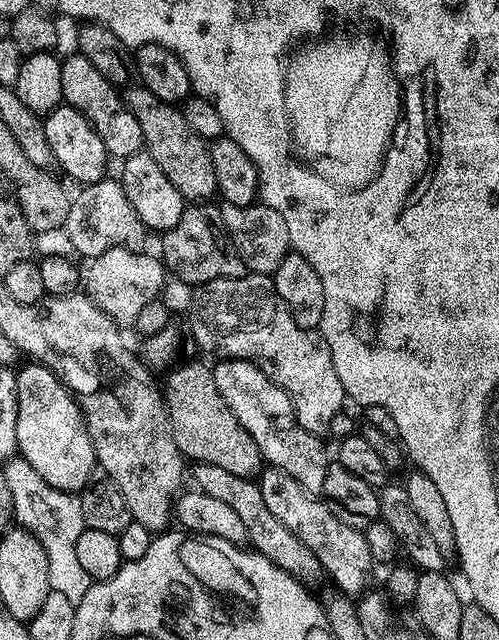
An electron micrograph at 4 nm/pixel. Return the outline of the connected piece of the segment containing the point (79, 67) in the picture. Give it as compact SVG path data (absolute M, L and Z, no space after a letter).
M81 53L73 54L62 59L60 89L63 104L76 109L89 121L92 129L96 129L100 141L104 141L107 156L114 158L115 155L115 160L121 161L143 150L140 124L136 122L136 117L132 117L132 109L126 107L126 100L120 94L119 88L108 82L104 73L100 73L100 69L96 69L96 65L88 61L88 57Z

